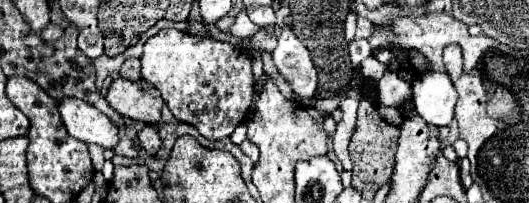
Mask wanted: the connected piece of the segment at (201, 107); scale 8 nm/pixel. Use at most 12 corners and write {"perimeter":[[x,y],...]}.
{"perimeter":[[173,28],[141,76],[177,120],[231,136],[255,96],[245,50]]}

